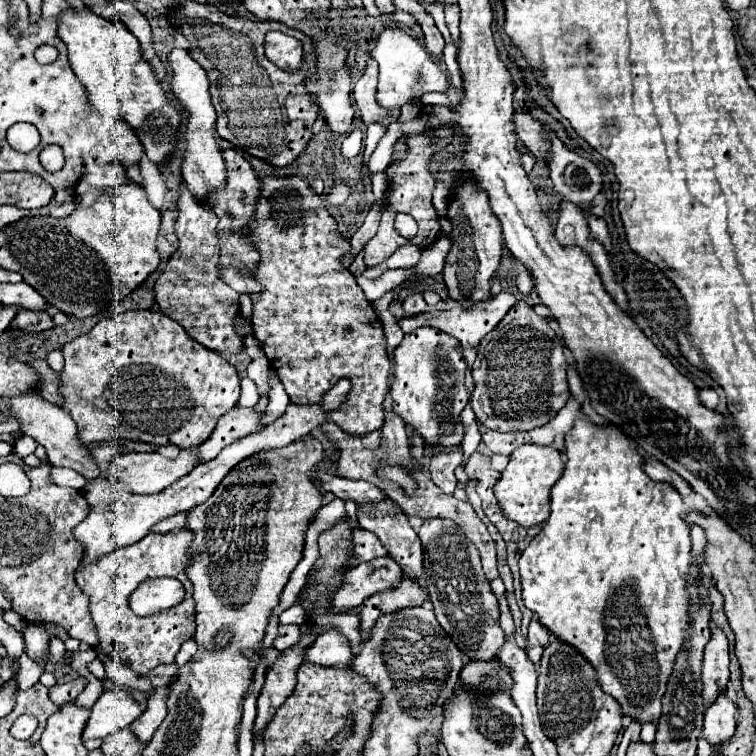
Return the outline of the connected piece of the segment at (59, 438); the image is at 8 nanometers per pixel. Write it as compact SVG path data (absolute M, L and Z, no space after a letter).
M22 393L22 395L10 397L6 401L12 405L12 411L18 415L18 421L20 421L24 433L34 437L38 441L38 445L42 445L46 449L48 461L54 467L70 467L70 469L78 471L80 475L84 475L86 479L96 479L96 477L106 479L104 471L100 471L98 465L94 463L94 459L90 455L90 449L80 441L76 423L72 421L72 417L62 407L56 407L56 405L44 401L36 393L28 393L28 395Z

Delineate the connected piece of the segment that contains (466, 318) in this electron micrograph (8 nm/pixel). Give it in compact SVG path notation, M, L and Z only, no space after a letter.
M502 291L502 293L498 293L496 297L492 297L488 301L476 303L476 307L472 307L472 309L464 309L464 307L456 305L450 311L430 311L430 313L422 313L418 317L400 319L398 323L400 323L404 333L410 333L410 331L414 331L414 329L418 329L422 325L434 327L434 329L438 329L442 333L448 333L448 335L456 337L464 349L474 349L484 339L484 335L490 333L502 321L502 317L508 313L508 309L512 309L512 305L516 305L516 297L512 293L508 293L508 291Z

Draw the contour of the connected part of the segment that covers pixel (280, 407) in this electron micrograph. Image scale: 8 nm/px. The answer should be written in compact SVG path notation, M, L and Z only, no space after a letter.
M270 371L270 383L272 383L272 391L270 391L270 401L266 411L260 415L260 423L262 425L270 425L272 421L276 421L278 417L282 417L282 413L286 411L290 399L284 391L284 387L280 385L280 379L276 377L276 371Z

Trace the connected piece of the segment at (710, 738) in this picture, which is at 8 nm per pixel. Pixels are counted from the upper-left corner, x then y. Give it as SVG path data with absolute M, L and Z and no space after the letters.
M720 693L716 703L710 705L704 713L704 731L702 737L710 745L722 745L728 743L730 737L736 731L736 721L734 721L734 703Z

